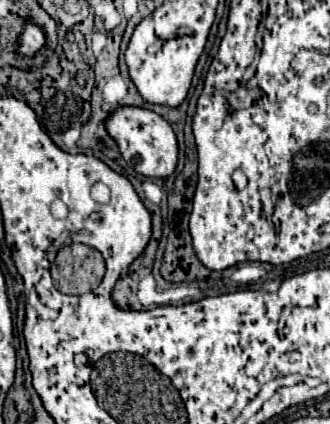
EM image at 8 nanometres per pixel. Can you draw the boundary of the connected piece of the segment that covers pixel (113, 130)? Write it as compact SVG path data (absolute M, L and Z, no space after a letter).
M121 105L107 115L105 129L119 145L123 159L133 163L137 173L155 179L155 177L167 177L175 171L175 167L177 167L177 139L175 139L171 125L159 113L143 109L143 107Z

